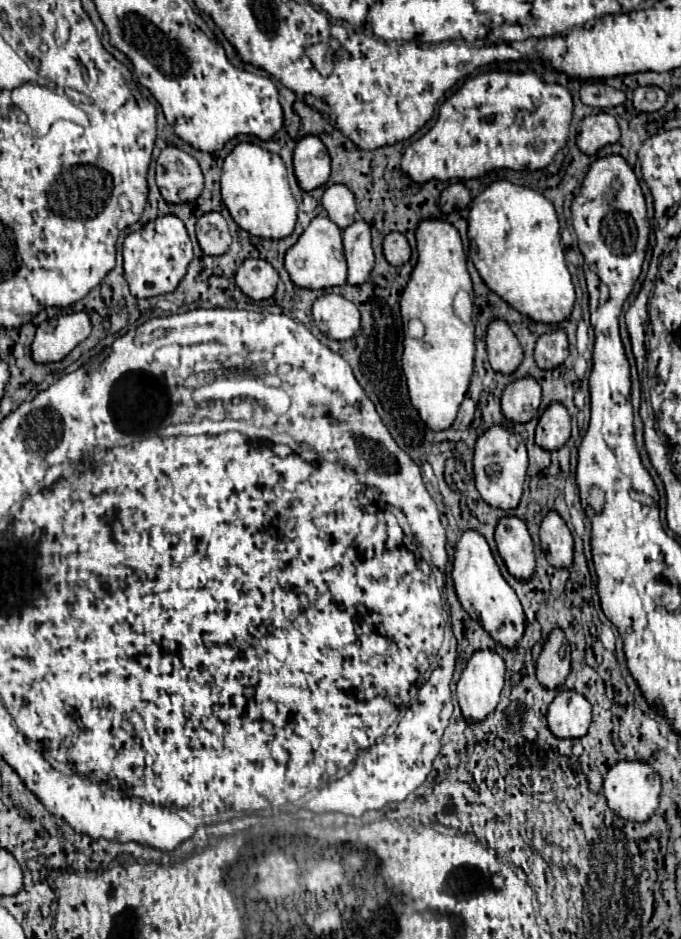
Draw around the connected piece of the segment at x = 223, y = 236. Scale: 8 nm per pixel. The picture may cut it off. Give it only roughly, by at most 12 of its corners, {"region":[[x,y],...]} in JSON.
{"region":[[220,212],[196,222],[204,254],[220,256],[230,248],[228,224]]}

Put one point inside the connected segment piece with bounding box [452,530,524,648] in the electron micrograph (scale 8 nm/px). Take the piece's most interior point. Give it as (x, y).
(484, 594)

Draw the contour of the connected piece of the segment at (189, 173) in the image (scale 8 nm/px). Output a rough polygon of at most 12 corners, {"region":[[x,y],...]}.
{"region":[[168,146],[156,184],[168,204],[200,196],[204,178],[190,154]]}

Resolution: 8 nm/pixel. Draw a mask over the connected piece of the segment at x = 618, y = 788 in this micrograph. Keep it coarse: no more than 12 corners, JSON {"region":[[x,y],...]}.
{"region":[[618,762],[604,778],[610,810],[646,822],[660,776],[646,762]]}

